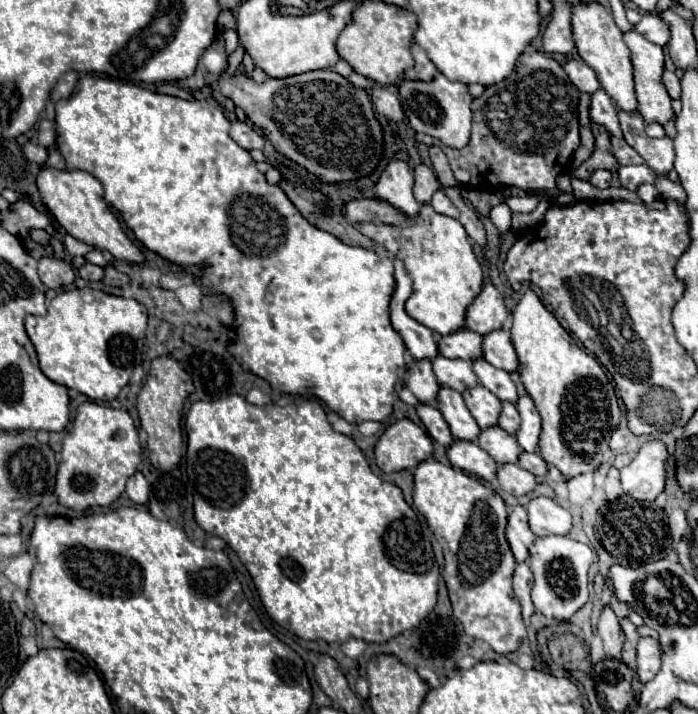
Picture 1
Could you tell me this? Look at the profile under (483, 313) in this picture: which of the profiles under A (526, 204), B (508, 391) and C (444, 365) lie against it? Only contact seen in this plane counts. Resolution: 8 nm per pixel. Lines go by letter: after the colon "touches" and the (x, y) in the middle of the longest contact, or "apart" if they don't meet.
A: apart
B: apart
C: apart

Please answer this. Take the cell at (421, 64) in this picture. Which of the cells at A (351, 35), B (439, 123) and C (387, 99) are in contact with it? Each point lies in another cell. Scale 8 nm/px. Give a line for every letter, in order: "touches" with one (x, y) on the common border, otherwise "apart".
A: touches (413, 60)
B: touches (421, 80)
C: apart

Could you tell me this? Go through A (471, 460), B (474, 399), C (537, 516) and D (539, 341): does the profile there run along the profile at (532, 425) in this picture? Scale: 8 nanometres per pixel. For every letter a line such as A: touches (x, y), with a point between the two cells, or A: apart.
A: apart
B: apart
C: apart
D: touches (541, 419)

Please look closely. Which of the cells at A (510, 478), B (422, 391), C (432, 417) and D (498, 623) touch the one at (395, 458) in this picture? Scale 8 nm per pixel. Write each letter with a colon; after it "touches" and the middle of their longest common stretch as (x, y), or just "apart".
A: apart
B: apart
C: touches (429, 435)
D: touches (421, 462)

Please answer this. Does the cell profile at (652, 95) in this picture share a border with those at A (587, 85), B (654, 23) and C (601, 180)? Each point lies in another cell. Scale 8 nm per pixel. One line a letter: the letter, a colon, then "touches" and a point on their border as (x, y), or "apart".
A: apart
B: touches (647, 38)
C: apart

